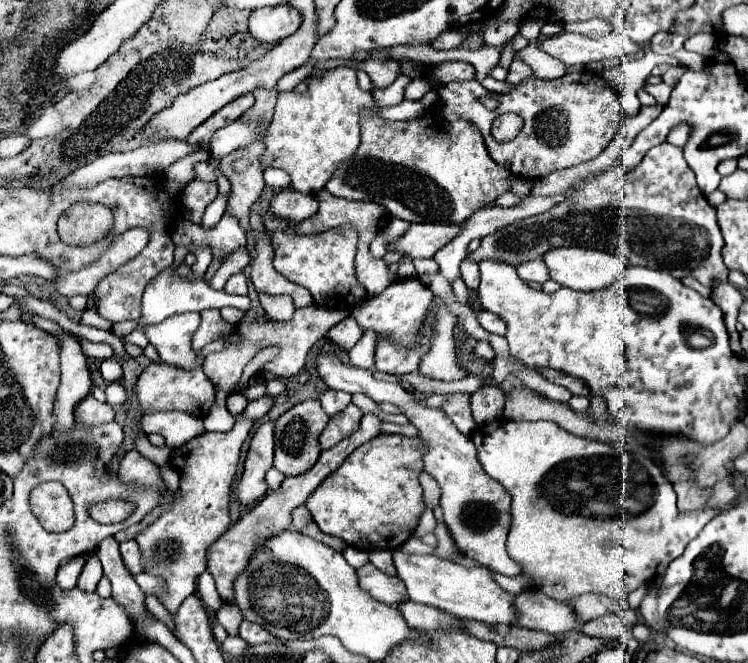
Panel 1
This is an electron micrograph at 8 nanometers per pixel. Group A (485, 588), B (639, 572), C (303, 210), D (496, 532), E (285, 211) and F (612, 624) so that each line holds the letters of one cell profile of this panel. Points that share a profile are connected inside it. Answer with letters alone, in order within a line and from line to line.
A
B
C E
D
F

